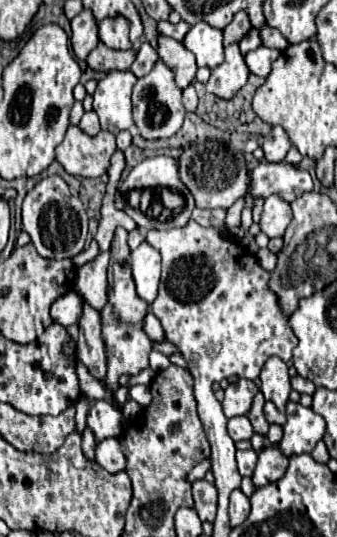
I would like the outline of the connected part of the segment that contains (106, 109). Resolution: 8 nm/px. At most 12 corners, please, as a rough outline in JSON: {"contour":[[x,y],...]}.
{"contour":[[132,71],[98,81],[94,109],[102,125],[132,119]]}

